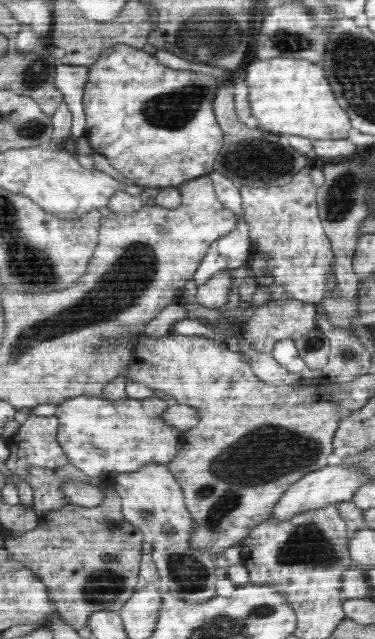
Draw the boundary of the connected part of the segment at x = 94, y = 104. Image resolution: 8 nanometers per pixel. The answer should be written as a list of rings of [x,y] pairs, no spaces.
[[[117,44],[117,46],[111,46],[107,48],[101,58],[91,65],[89,70],[89,76],[87,76],[87,86],[83,88],[83,107],[85,112],[85,120],[87,121],[87,128],[84,136],[88,138],[93,152],[102,154],[110,162],[111,166],[116,168],[123,176],[131,178],[133,184],[144,187],[177,187],[183,184],[185,180],[191,180],[203,175],[207,175],[208,172],[214,170],[214,164],[217,160],[219,151],[224,145],[224,134],[220,127],[216,114],[214,111],[214,100],[219,90],[219,84],[217,84],[217,78],[215,76],[205,76],[205,73],[197,73],[197,71],[190,70],[173,70],[171,68],[165,68],[157,62],[157,58],[149,56],[147,52],[143,50],[137,50],[137,48],[131,48],[127,44]]]

